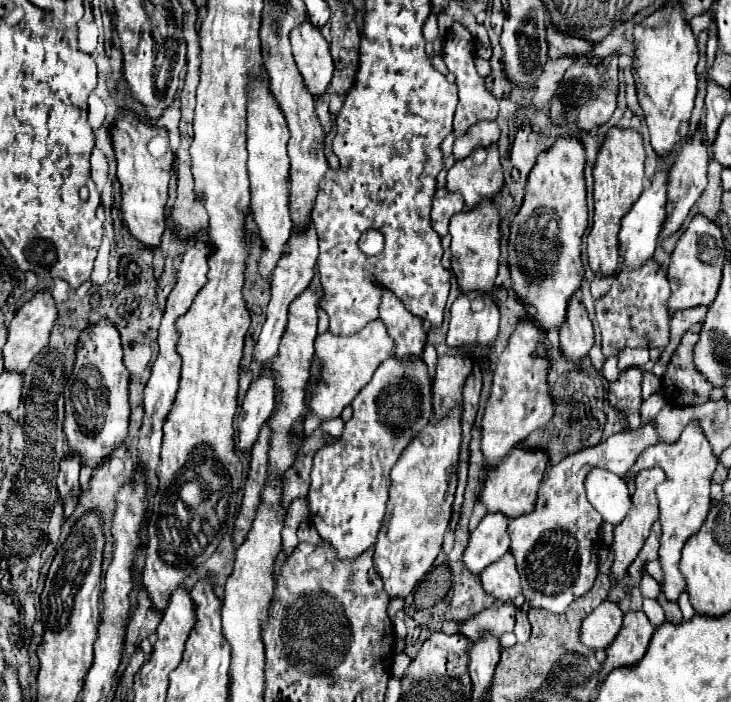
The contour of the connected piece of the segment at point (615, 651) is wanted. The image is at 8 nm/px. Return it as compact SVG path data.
M626 613L618 637L610 647L606 647L606 661L602 663L598 683L602 683L616 667L634 667L644 657L652 635L654 627L650 625L646 613Z

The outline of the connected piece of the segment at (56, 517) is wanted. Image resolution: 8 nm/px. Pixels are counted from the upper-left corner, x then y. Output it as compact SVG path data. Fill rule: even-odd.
M56 502L52 509L52 515L50 515L48 525L48 541L50 541L50 543L52 543L52 540L59 538L61 534L61 527L64 521L63 512L62 502Z

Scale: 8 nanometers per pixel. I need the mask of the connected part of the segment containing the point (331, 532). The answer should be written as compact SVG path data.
M390 357L376 369L372 381L360 389L360 393L352 401L352 419L344 425L340 439L324 445L314 455L312 467L312 483L308 491L308 507L310 521L318 529L324 543L328 543L336 551L336 559L356 559L366 549L376 543L378 531L382 529L390 487L390 469L396 463L398 455L406 449L406 443L426 427L432 413L432 393L426 363L418 363L418 371L410 371L410 363L398 363L398 359Z

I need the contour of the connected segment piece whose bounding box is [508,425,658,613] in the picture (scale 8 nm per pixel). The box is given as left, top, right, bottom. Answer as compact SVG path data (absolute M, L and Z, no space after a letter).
M652 425L638 431L616 433L598 447L582 449L552 465L544 473L538 501L528 515L510 519L508 535L512 539L510 551L516 557L516 567L522 579L522 593L532 607L550 613L562 613L582 593L586 593L598 575L596 553L600 549L602 515L592 509L584 493L584 477L594 467L602 467L619 477L625 477L636 457L650 445L658 443Z

